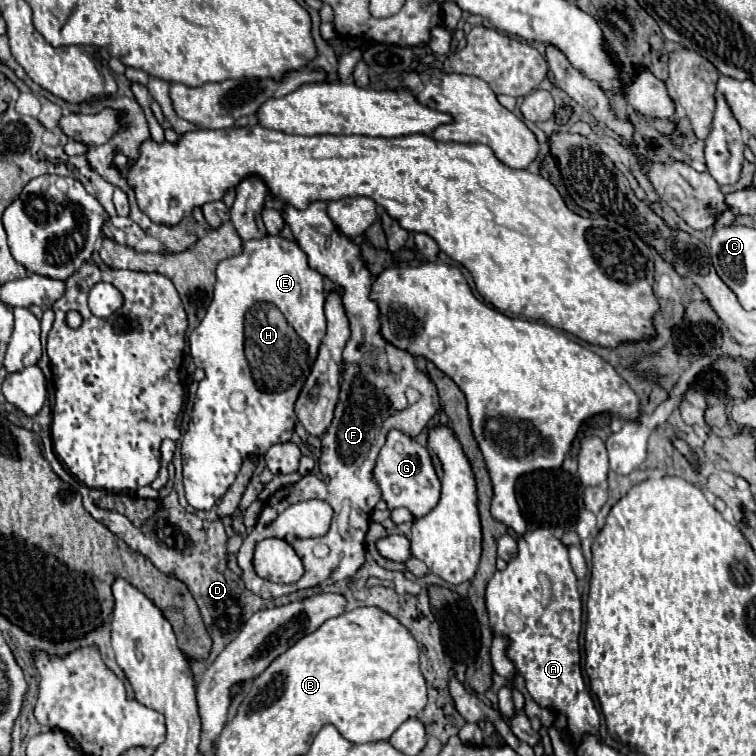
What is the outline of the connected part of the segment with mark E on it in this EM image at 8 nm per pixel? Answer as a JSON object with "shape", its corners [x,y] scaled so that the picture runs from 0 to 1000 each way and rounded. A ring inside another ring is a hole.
{"shape":[[[373,312],[328,317],[323,320],[320,336],[288,349],[286,365],[288,370],[280,402],[275,405],[270,423],[249,447],[254,476],[270,489],[272,500],[262,511],[249,571],[241,577],[246,659],[254,672],[272,677],[296,656],[296,648],[304,646],[325,603],[347,603],[357,590],[381,585],[392,561],[389,532],[397,521],[399,505],[370,521],[344,519],[336,508],[323,471],[325,410],[336,399],[362,399],[362,405],[368,405],[378,423],[389,431],[394,444],[407,455],[410,474],[418,474],[421,458],[431,442],[429,373],[426,365],[407,352],[405,333],[392,320]],[[307,519],[323,519],[325,540],[320,545],[307,542]]]}

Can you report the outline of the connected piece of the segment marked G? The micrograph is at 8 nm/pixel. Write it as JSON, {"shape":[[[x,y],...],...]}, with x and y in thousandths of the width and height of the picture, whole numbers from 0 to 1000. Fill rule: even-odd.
{"shape":[[[519,569],[513,574],[511,587],[503,595],[503,603],[497,608],[495,630],[505,648],[505,661],[511,661],[516,675],[537,672],[545,677],[548,685],[558,685],[582,661],[582,635],[577,630],[566,595],[526,569]]]}

